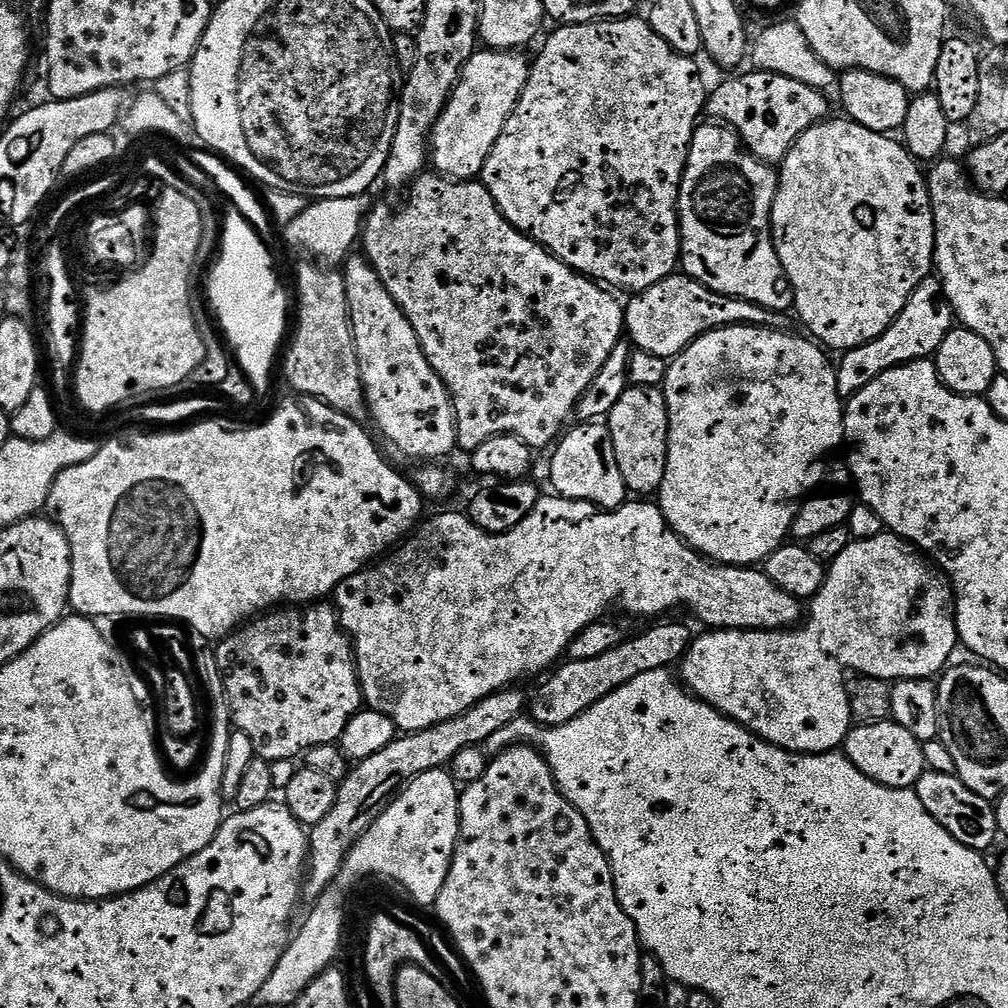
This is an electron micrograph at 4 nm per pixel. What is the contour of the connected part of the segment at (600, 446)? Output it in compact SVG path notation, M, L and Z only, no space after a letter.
M580 422L577 428L569 427L559 437L548 472L552 475L555 495L568 500L581 500L596 505L600 510L620 507L629 499L628 487L624 485L622 470L618 470L618 458L614 454L614 442L604 422Z

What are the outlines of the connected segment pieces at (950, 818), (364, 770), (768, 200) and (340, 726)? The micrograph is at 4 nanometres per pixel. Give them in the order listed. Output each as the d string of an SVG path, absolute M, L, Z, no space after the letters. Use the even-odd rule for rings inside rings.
M925 770L922 778L918 778L914 790L918 794L922 806L926 806L926 810L930 810L934 822L938 822L946 830L950 830L950 834L954 834L954 838L958 838L958 842L962 842L962 846L970 846L970 850L975 852L987 853L988 847L998 840L1000 831L998 830L995 803L974 794L974 790L970 790L970 786L962 783L956 775L938 774Z
M516 686L503 688L500 692L482 698L461 716L455 716L421 732L397 735L396 739L390 742L390 746L386 746L386 750L378 750L378 754L370 754L370 758L359 761L347 773L345 779L339 781L336 800L328 813L311 825L306 861L307 876L302 885L303 895L309 898L321 896L336 879L356 838L376 819L377 809L393 794L399 793L409 780L435 768L447 769L448 763L459 752L464 752L475 744L476 747L483 745L484 741L490 738L490 734L495 734L497 730L502 730L502 726L510 726L510 722L521 719L526 708L526 696L524 698L518 689Z
M720 122L701 123L688 147L688 161L680 183L680 264L683 275L693 276L710 290L749 300L771 312L787 313L794 297L772 241L772 207L778 176L769 165L747 151L740 135Z
M313 602L269 611L223 637L214 651L224 680L224 697L228 700L231 723L235 731L250 738L250 746L254 746L259 759L269 762L296 760L319 744L336 744L342 730L346 730L346 722L350 722L355 712L361 711L362 693L360 679L356 677L354 649L331 603Z

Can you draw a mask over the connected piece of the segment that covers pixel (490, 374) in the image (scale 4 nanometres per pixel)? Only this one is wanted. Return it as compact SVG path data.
M421 174L412 181L406 192L408 205L401 212L395 212L388 204L376 202L371 205L362 229L363 255L368 257L378 278L382 278L386 290L390 290L394 302L398 302L398 306L406 314L410 326L414 326L414 334L430 366L434 366L438 378L442 378L442 382L447 386L456 415L456 443L461 449L465 448L465 453L470 454L491 436L517 436L525 440L533 450L540 450L547 444L555 445L569 423L568 416L570 420L582 394L586 394L586 386L594 382L594 374L602 370L606 358L610 358L613 352L617 351L619 344L616 343L620 336L622 340L626 332L625 305L619 304L607 287L588 279L587 276L581 276L532 237L522 234L500 213L490 190L486 190L486 186L479 179L454 180L440 174L428 175Z

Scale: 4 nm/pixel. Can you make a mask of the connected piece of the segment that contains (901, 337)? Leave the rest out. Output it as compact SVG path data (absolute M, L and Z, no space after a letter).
M925 282L916 287L902 314L898 314L896 321L881 336L862 346L851 348L839 357L840 364L838 360L835 369L838 394L842 398L858 394L858 390L870 386L870 382L874 382L878 374L886 374L886 370L895 368L898 364L935 357L938 346L942 346L946 334L954 327L954 317L952 307L944 299L941 289L931 288L930 285L931 283Z

